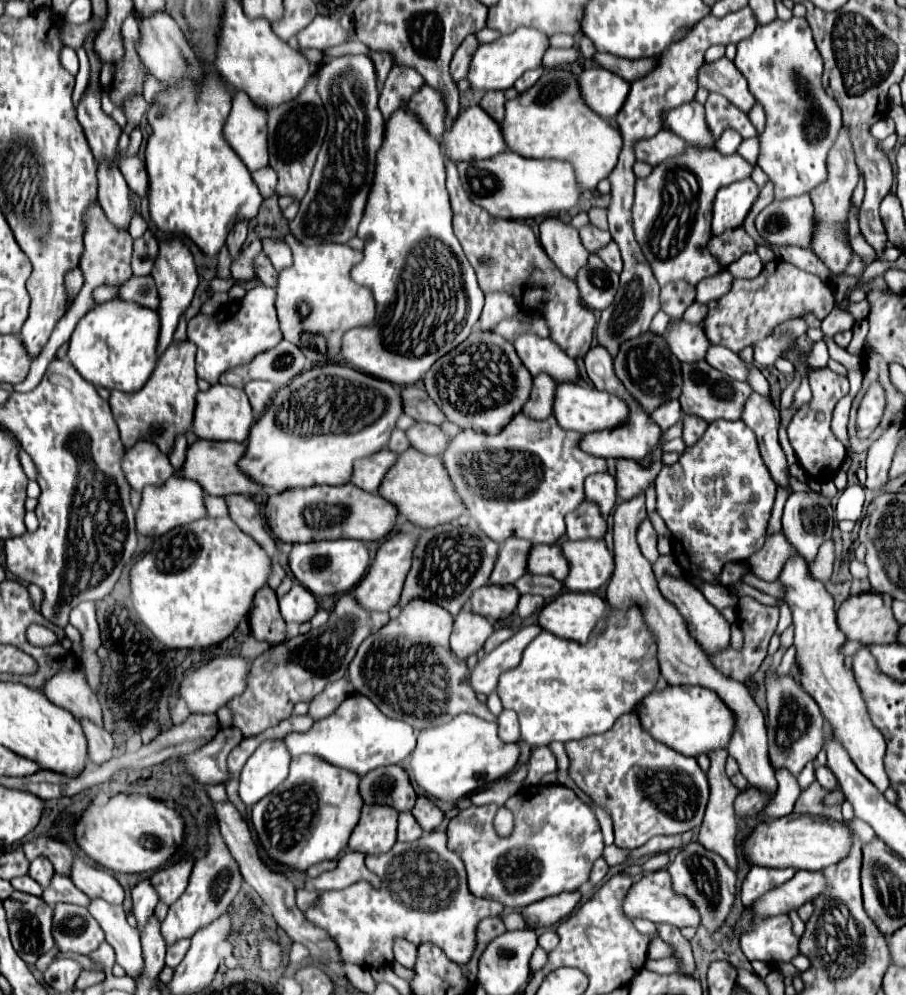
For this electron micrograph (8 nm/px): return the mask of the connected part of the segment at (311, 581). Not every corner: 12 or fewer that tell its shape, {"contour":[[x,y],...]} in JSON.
{"contour":[[350,539],[294,545],[290,569],[318,597],[352,591],[370,555]]}

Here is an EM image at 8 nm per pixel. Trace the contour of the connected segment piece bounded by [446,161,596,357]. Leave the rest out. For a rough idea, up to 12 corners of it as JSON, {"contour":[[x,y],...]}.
{"contour":[[446,189],[454,233],[484,293],[544,315],[570,357],[596,317],[526,223],[496,219]]}

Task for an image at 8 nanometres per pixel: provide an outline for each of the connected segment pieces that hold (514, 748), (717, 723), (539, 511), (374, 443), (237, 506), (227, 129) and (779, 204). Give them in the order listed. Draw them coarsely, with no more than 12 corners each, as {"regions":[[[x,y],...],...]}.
{"regions":[[[460,713],[410,757],[430,799],[456,803],[514,771],[520,743]],[[706,687],[638,703],[656,741],[698,757],[728,747],[734,715]],[[554,417],[442,453],[492,541],[554,545],[604,459]],[[320,365],[278,389],[238,467],[274,493],[348,483],[392,383]],[[226,495],[230,519],[276,559],[276,541],[256,503]],[[234,95],[224,137],[248,171],[268,165],[266,111]],[[808,195],[774,199],[754,223],[770,245],[808,249],[814,205]]]}

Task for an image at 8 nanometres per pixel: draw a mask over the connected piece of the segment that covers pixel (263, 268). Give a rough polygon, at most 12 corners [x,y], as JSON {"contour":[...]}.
{"contour":[[264,251],[256,257],[260,281],[276,289],[278,273]]}

